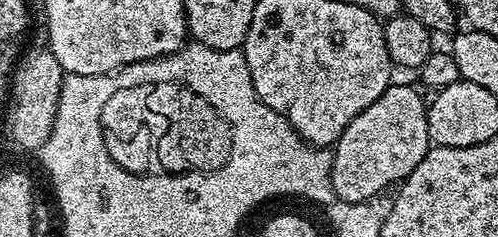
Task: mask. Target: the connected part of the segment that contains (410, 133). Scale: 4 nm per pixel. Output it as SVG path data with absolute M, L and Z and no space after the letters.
M389 85L382 95L378 95L378 99L374 99L374 103L370 103L370 107L366 107L366 111L352 120L346 131L342 131L332 153L332 191L337 202L340 200L345 206L371 202L374 199L372 197L378 196L383 189L391 190L399 186L410 175L410 171L422 163L430 148L428 107L425 98L420 98L421 90L413 85Z

